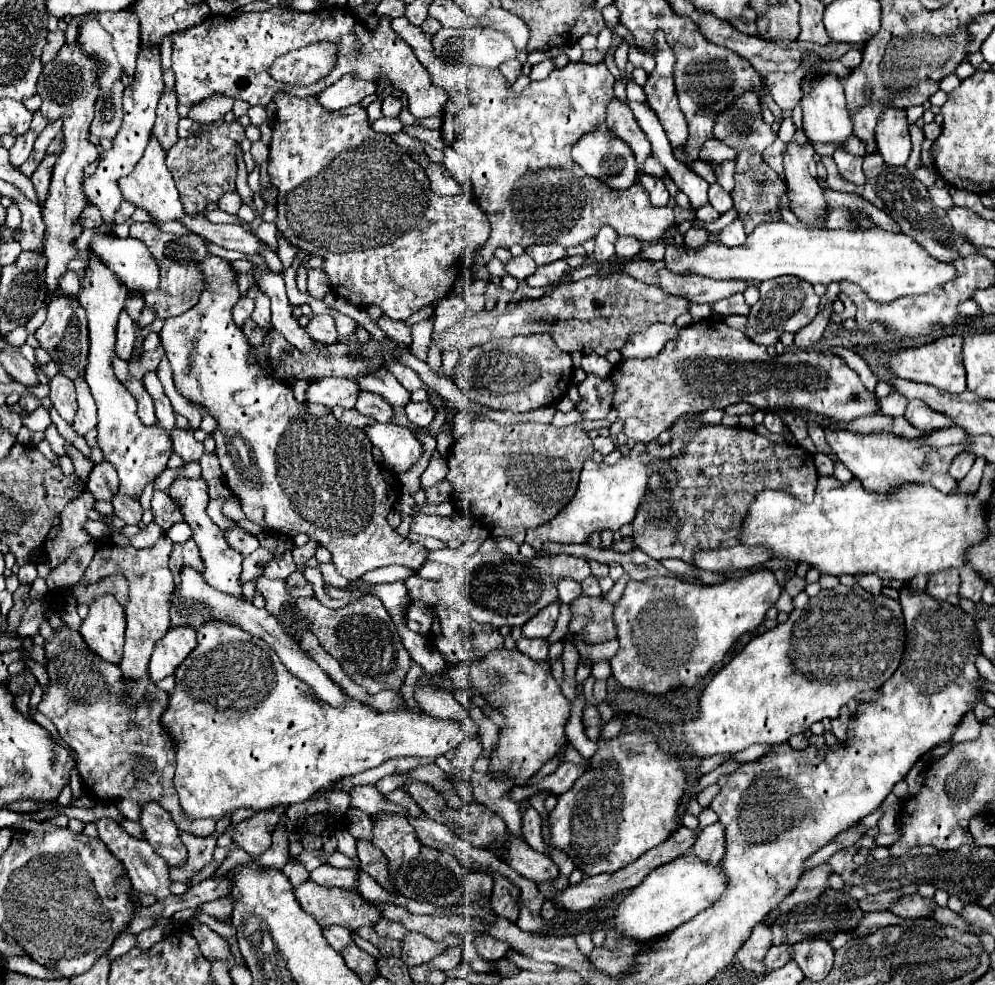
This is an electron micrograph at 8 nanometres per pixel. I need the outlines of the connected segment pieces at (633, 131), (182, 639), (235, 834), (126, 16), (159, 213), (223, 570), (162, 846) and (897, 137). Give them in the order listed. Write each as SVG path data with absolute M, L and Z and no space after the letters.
M614 97L612 103L608 103L606 125L616 133L616 137L626 141L634 149L636 161L642 167L644 159L650 155L648 137L644 135L644 131L640 131L636 119L632 119L632 109L628 107L626 101L620 101Z
M172 627L168 633L156 643L152 659L150 659L150 677L152 681L160 681L176 671L176 667L186 659L196 647L196 631L192 627Z
M284 807L276 809L274 813L256 813L252 819L240 821L236 827L228 827L226 833L238 843L252 859L262 855L270 847L272 831L276 823L284 817Z
M106 11L100 13L100 25L110 33L112 45L124 73L134 75L136 55L140 51L140 27L136 27L136 13L132 11Z
M150 137L142 159L136 163L136 167L132 169L130 175L120 177L118 185L120 185L126 201L134 203L136 207L146 209L158 221L174 221L174 219L180 219L184 215L184 209L182 209L182 203L178 197L178 191L174 187L174 179L164 163L164 157L166 157L166 153L160 147L160 143L156 141L156 137Z
M176 477L172 481L172 485L168 487L166 491L172 501L180 507L182 515L184 515L184 523L190 525L192 529L192 539L196 541L198 549L200 549L200 555L202 555L202 561L206 565L204 569L204 579L210 587L222 591L222 593L228 593L232 597L238 597L242 599L242 585L240 585L240 573L242 573L242 555L238 555L234 549L228 547L222 531L210 521L210 517L206 515L206 505L210 501L208 497L208 485L206 481L200 477L200 479L188 479L188 477Z
M144 803L140 825L144 829L146 841L152 845L156 855L164 857L168 867L178 867L186 861L188 851L180 841L180 831L174 825L168 811L164 811L158 803Z
M886 107L880 113L876 125L878 153L886 165L906 165L910 157L910 125L906 111L898 107Z

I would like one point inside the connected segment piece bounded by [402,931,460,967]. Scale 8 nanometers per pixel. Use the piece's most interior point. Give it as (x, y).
(416, 948)

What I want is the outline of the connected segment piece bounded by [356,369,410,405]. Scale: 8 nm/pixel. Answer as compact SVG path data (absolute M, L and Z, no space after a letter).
M386 369L370 373L370 375L364 375L364 377L356 379L356 381L358 381L360 389L384 397L390 405L406 405L410 401L410 393Z

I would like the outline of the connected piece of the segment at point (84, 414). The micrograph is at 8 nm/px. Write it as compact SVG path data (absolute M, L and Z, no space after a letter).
M74 379L74 387L76 387L76 399L78 399L78 413L74 417L72 427L80 437L84 437L90 429L96 427L96 403L84 379Z

